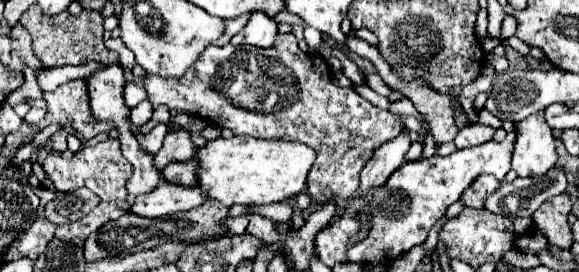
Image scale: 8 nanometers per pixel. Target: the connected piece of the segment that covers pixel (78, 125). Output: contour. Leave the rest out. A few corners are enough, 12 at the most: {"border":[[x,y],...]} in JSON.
{"border":[[67,81],[43,93],[47,117],[35,126],[63,125],[85,139],[111,131],[95,123],[87,103],[87,81]]}

